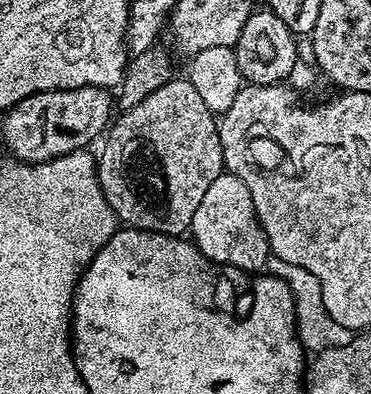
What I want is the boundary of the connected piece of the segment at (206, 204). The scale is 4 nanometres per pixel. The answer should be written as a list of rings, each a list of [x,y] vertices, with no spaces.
[[[229,172],[220,173],[206,188],[194,212],[190,234],[194,244],[248,244],[248,248],[256,252],[256,264],[260,269],[265,267],[271,253],[265,230],[254,210],[250,190],[240,178]]]

